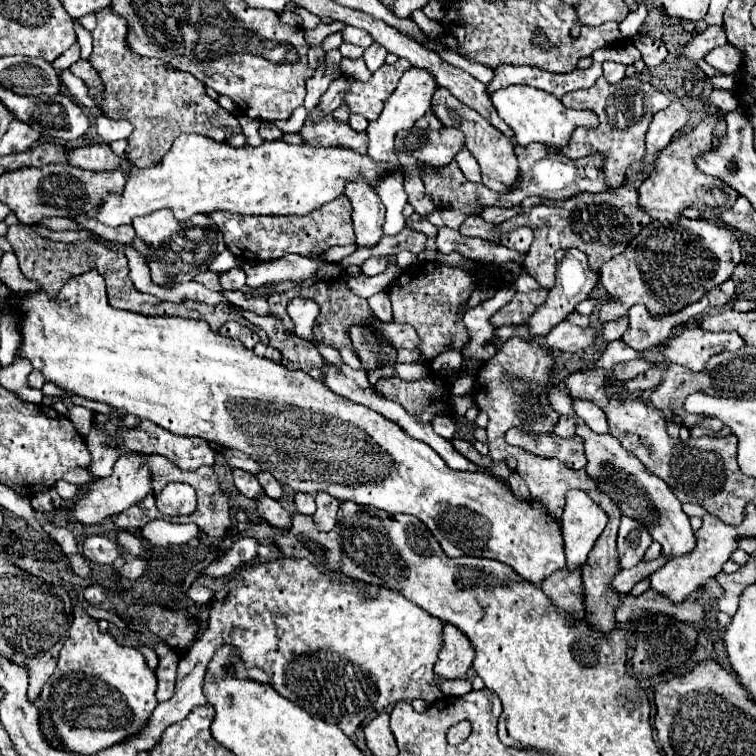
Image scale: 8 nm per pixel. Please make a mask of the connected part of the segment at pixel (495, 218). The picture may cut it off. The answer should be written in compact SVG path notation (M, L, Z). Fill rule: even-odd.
M515 206L511 209L504 209L499 207L490 207L482 210L481 217L487 221L495 224L501 224L520 213L520 207Z

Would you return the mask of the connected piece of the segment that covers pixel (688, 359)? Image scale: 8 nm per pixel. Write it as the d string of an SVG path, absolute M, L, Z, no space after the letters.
M683 328L677 330L665 344L663 356L669 362L681 364L693 372L703 368L709 356L715 356L723 350L739 350L743 340L735 332L707 332L701 328Z

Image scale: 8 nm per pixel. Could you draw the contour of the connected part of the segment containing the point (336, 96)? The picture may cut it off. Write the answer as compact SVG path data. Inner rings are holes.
M345 76L331 82L329 90L321 96L321 102L317 104L317 108L321 110L321 116L333 112L335 108L339 108L343 104L343 92L345 90L347 90L347 78Z

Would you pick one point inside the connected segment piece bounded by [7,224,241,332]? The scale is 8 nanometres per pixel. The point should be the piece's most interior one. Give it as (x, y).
(52, 263)

